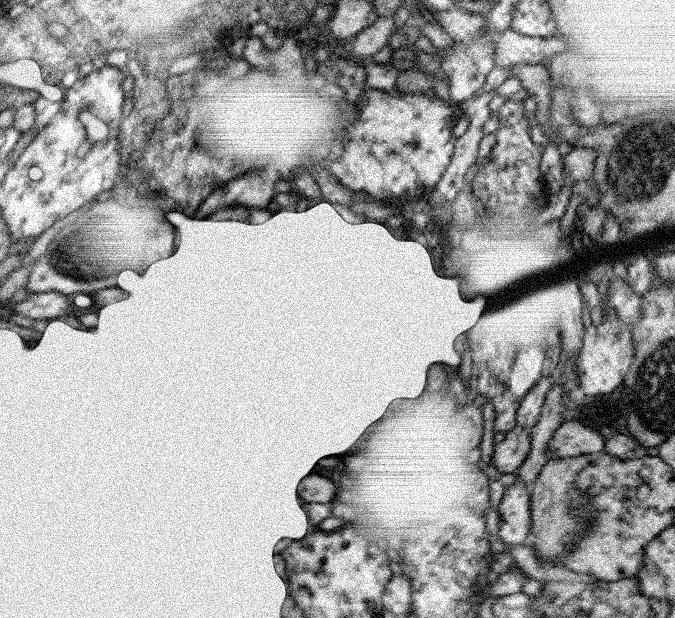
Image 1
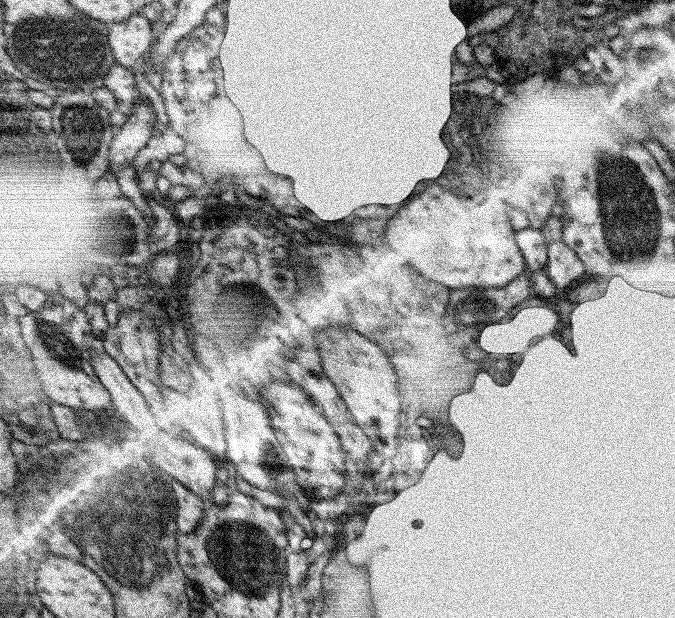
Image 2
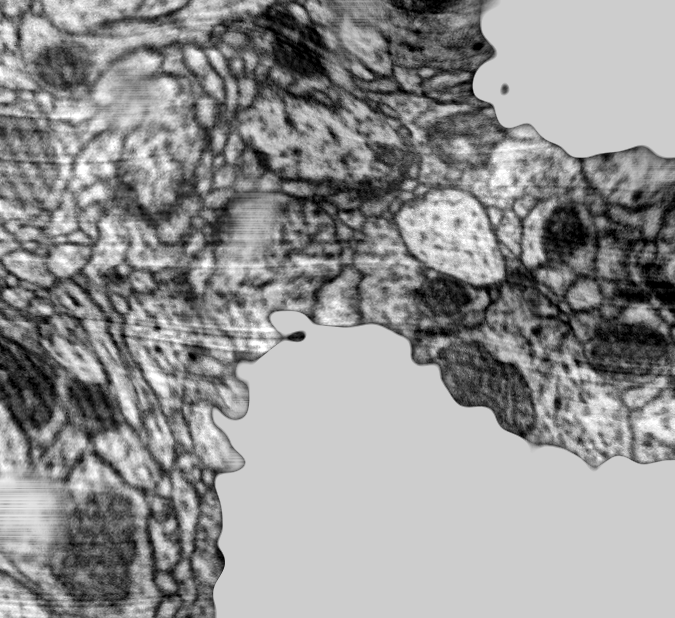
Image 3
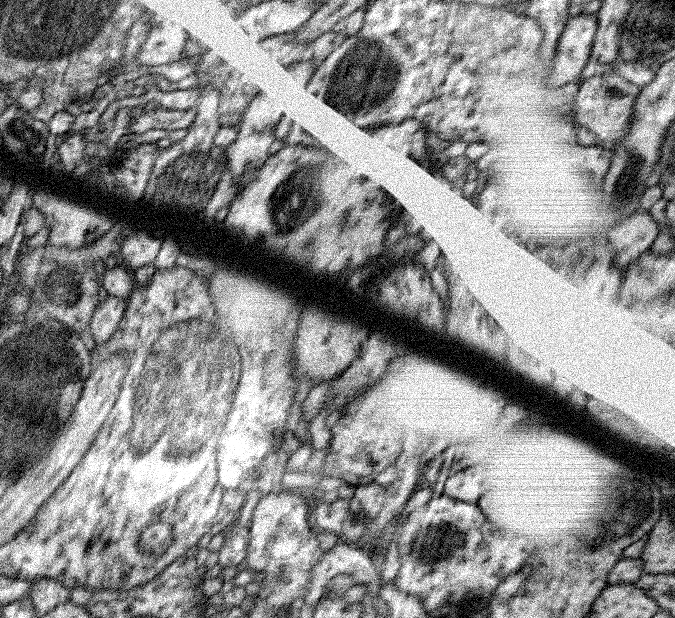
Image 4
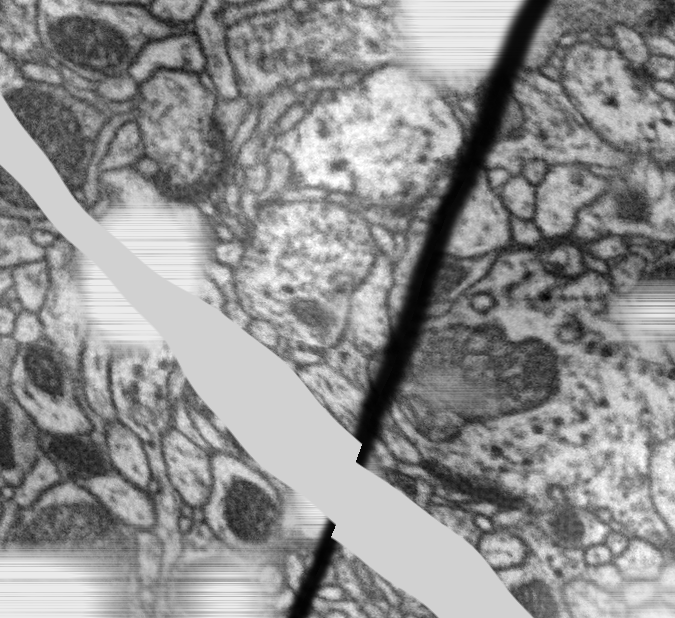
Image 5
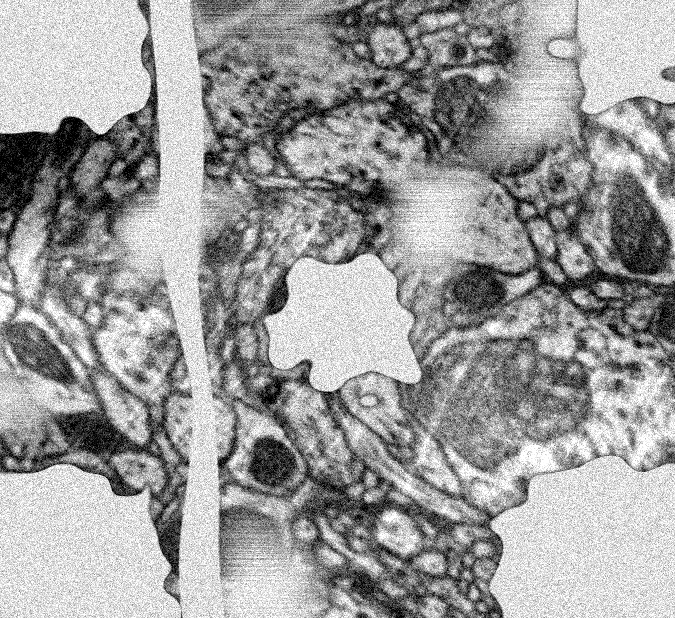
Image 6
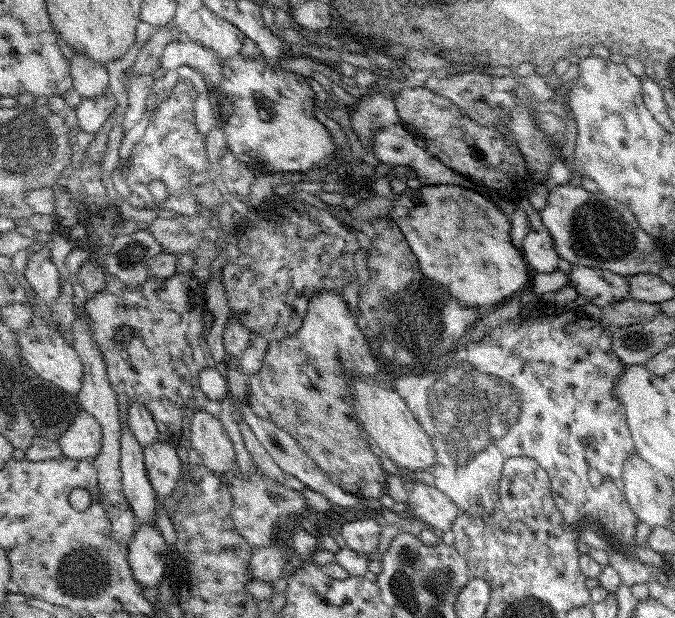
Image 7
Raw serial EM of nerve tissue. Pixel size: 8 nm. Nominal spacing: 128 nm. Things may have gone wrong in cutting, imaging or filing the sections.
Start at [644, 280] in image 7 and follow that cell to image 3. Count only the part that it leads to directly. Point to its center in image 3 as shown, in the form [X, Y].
[584, 295]

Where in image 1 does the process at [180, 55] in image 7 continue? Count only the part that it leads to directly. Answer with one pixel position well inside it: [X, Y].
[534, 78]

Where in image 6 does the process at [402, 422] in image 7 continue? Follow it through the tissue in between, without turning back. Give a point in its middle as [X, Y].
[367, 382]

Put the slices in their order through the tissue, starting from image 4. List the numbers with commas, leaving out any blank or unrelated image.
4, 2, 6, 5, 3, 1, 7

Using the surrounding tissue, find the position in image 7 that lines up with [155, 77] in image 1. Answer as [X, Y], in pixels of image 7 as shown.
[536, 76]

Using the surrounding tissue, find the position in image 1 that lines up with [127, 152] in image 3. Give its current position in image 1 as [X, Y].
[546, 162]

